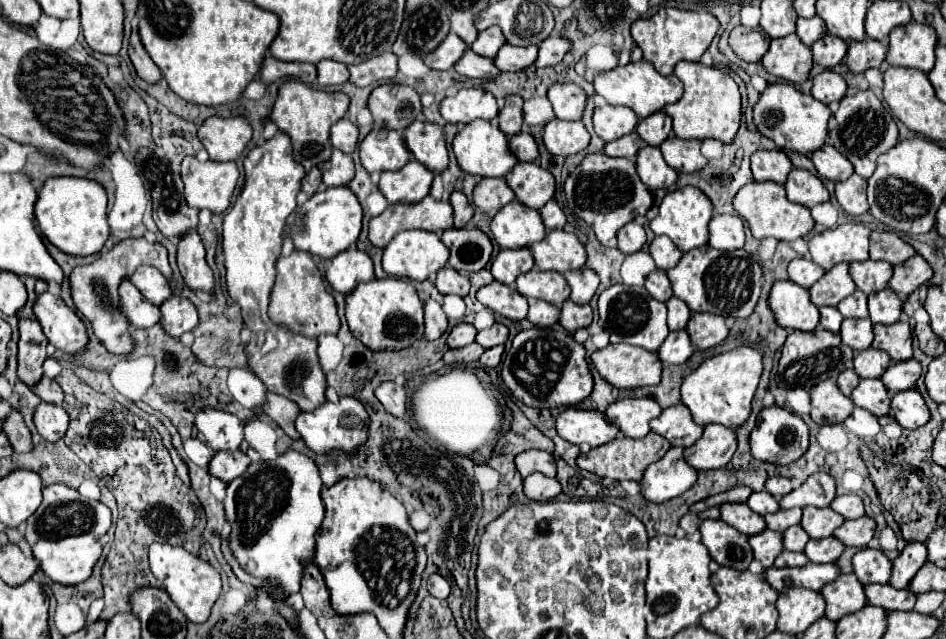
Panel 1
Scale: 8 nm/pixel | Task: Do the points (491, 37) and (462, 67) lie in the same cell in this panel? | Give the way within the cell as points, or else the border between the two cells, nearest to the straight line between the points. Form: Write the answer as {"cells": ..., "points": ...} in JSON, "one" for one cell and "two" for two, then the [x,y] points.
{"cells":"two","points":[[469,49],[472,49],[472,52],[475,52],[477,55],[494,59]]}

